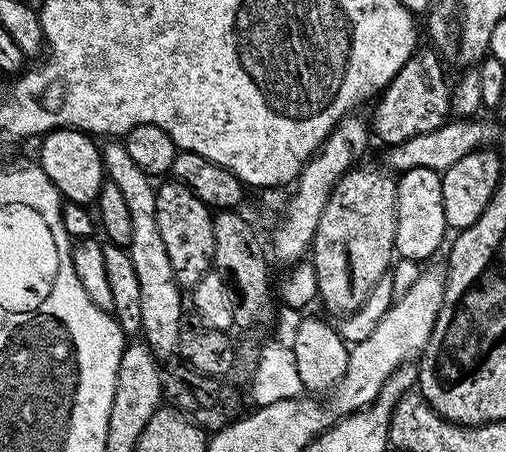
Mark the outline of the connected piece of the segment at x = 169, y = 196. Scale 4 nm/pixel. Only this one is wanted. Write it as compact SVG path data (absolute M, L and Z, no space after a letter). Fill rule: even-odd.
M168 178L156 188L155 213L157 222L154 225L155 234L159 240L166 242L166 255L170 258L170 270L174 270L174 278L181 289L191 290L200 282L204 275L213 271L214 265L214 230L212 222L214 219L213 209L208 208L202 202L202 198L198 198L198 194L194 194L192 190L179 184L174 178Z

